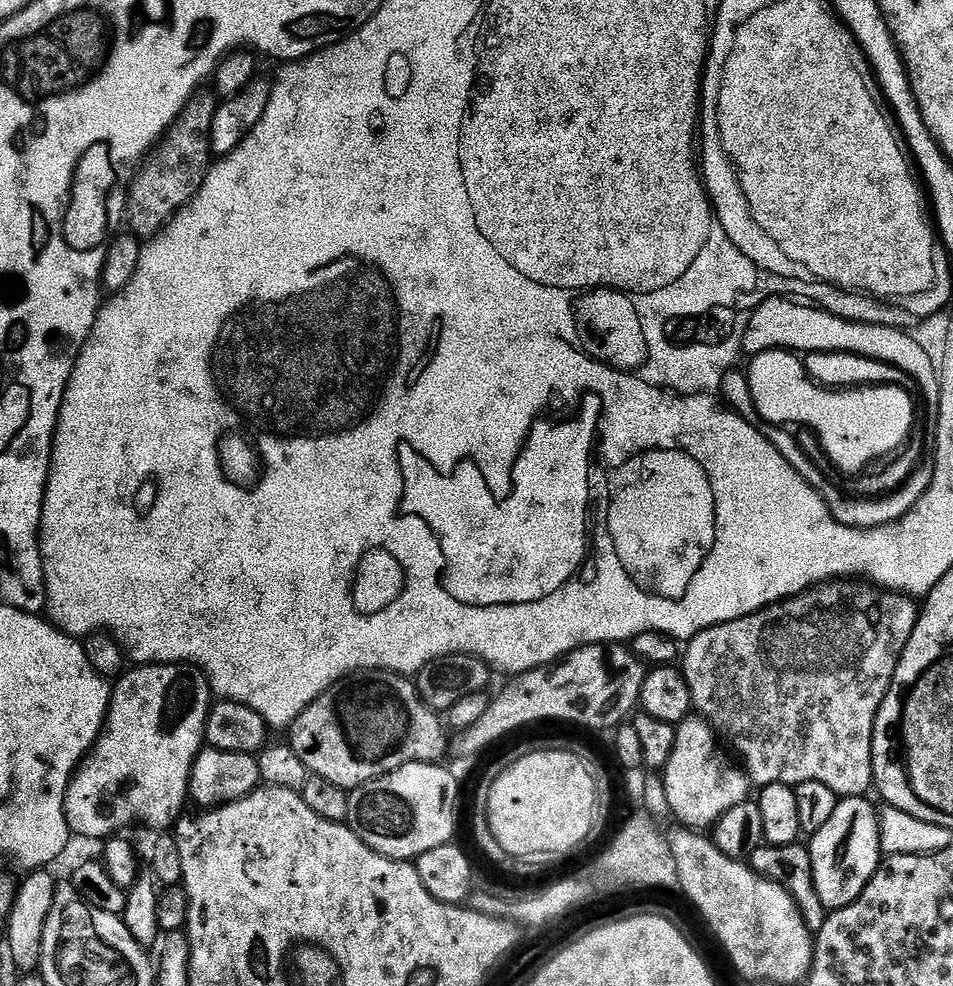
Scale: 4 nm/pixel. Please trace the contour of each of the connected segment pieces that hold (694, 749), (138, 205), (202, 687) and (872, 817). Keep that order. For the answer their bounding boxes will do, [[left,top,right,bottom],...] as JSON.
[[662,718,750,829],[126,91,218,237],[64,664,213,841],[810,796,882,910]]

